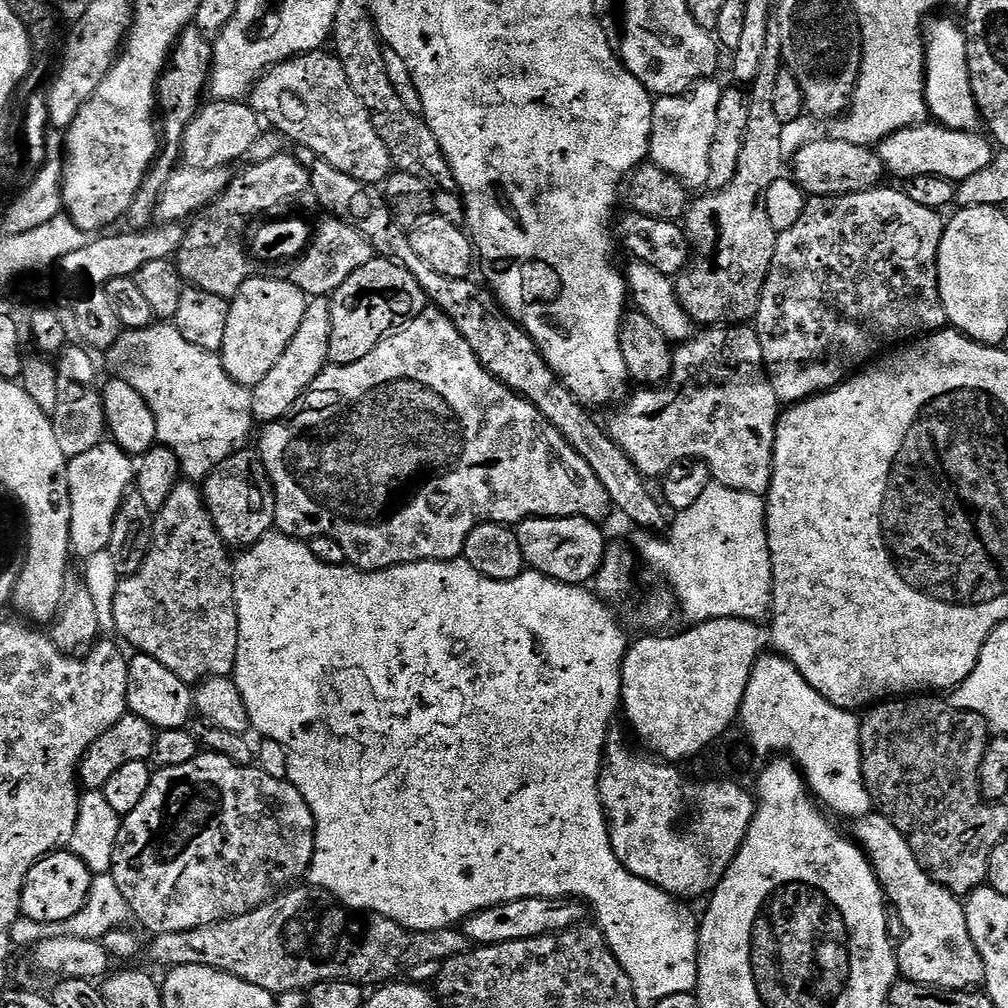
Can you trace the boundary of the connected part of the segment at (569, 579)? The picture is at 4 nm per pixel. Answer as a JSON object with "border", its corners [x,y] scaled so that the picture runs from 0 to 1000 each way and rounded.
{"border":[[[538,512],[517,517],[518,540],[527,563],[560,579],[582,580],[582,575],[599,563],[605,548],[598,526],[589,517],[581,512]]]}

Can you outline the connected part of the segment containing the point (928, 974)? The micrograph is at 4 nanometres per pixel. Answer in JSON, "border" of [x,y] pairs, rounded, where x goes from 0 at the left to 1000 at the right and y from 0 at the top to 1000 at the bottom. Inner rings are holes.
{"border":[[[864,806],[854,811],[850,817],[852,836],[865,853],[884,896],[907,901],[909,929],[901,930],[897,938],[890,939],[892,965],[909,975],[933,982],[962,982],[973,977],[979,969],[979,960],[971,934],[964,929],[957,896],[942,881],[919,866],[898,827],[883,813]]]}

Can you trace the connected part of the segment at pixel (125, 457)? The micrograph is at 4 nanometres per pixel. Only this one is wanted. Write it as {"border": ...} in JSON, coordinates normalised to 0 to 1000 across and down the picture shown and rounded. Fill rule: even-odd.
{"border":[[[100,438],[82,445],[83,449],[73,456],[73,532],[76,543],[84,547],[84,551],[91,551],[108,543],[111,536],[111,523],[115,520],[115,511],[120,511],[125,500],[123,491],[132,483],[136,475],[137,464],[131,461],[132,453],[124,448],[115,438]]]}

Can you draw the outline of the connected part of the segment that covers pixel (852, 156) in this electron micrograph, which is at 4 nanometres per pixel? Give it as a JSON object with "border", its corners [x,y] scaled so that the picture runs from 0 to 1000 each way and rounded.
{"border":[[[811,137],[799,142],[796,149],[790,155],[790,172],[788,177],[792,183],[806,196],[816,196],[819,194],[835,194],[838,190],[858,190],[861,187],[868,187],[874,182],[873,179],[879,174],[877,159],[873,156],[868,146],[860,143],[848,143],[824,137]]]}

